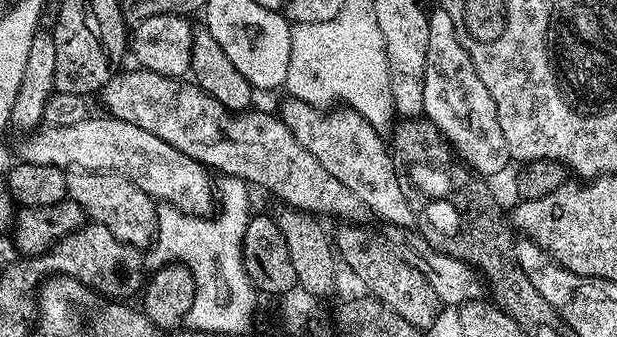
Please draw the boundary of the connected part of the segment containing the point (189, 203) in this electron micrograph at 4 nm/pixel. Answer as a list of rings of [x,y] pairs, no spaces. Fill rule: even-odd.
[[[90,116],[68,128],[45,126],[38,129],[28,137],[20,157],[31,164],[122,174],[158,203],[171,205],[185,214],[205,216],[210,213],[211,178],[209,182],[206,167],[171,148],[167,140],[159,140],[159,136],[143,132],[143,128],[135,128],[135,124],[127,124],[112,116],[104,117]]]

